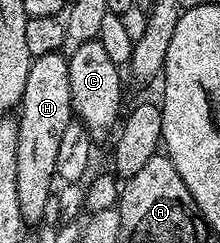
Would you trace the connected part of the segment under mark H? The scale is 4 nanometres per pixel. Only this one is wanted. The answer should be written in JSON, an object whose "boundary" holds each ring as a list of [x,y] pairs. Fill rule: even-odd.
{"boundary":[[[47,54],[46,56],[38,56],[37,58],[32,59],[32,67],[30,72],[26,76],[26,88],[22,92],[22,100],[18,107],[18,121],[20,128],[18,130],[18,208],[22,208],[22,216],[24,217],[25,223],[35,224],[42,223],[43,212],[45,211],[45,201],[54,193],[54,185],[57,181],[56,177],[56,165],[58,164],[58,147],[64,131],[66,129],[66,124],[70,124],[74,121],[74,115],[72,113],[72,97],[70,96],[70,68],[68,67],[68,60],[64,54]]]}

